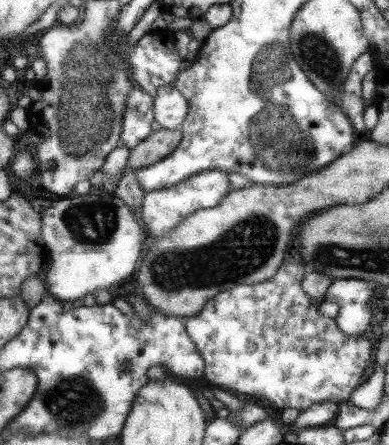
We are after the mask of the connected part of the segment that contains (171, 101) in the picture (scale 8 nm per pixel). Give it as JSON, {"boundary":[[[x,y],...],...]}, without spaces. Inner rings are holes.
{"boundary":[[[173,84],[158,87],[153,98],[153,120],[161,128],[179,130],[187,112],[188,103]]]}

